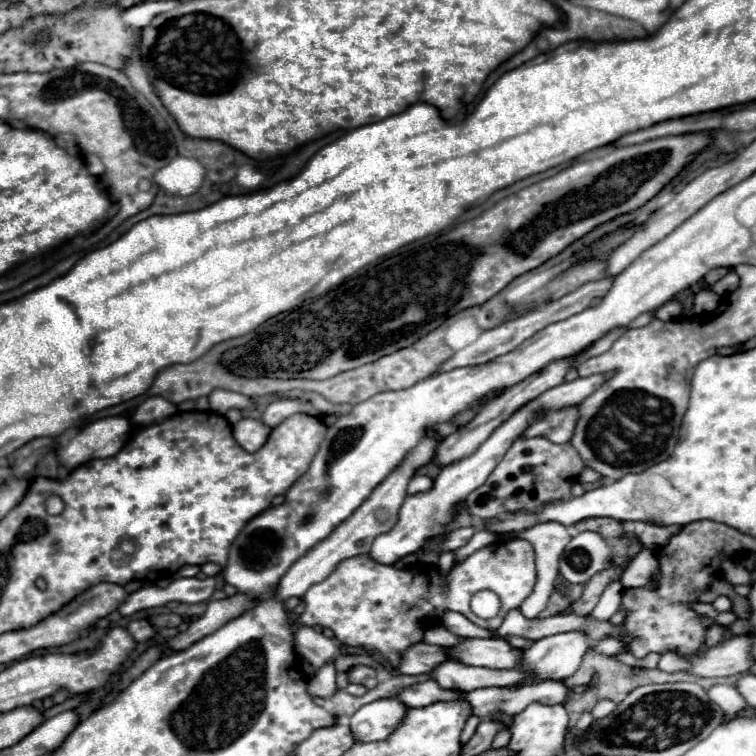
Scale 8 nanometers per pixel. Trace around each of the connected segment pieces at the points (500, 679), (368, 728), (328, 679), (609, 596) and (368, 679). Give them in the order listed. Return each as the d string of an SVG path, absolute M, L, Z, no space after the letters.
M444 662L438 668L434 668L432 678L442 686L450 690L462 690L470 692L476 688L490 688L490 686L516 686L520 684L520 670L492 670L492 668L480 668L480 666L464 666L462 662Z
M384 698L362 706L350 716L350 730L356 742L382 742L400 726L408 706L400 706L396 698Z
M332 664L322 666L314 678L310 678L308 682L308 692L312 696L320 696L320 698L332 698L338 692L336 686L336 668Z
M612 580L608 582L608 586L604 588L596 608L588 614L590 618L598 620L598 622L606 622L612 618L612 614L616 614L616 610L620 608L620 600L622 600L622 592L624 592L624 586L620 580Z
M354 666L348 674L350 682L354 684L362 684L366 688L374 688L376 686L376 670L368 668L368 666Z

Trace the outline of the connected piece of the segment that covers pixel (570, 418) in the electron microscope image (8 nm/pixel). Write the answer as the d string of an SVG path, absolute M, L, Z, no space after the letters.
M576 406L564 408L558 412L548 412L540 420L528 426L522 438L532 438L532 436L544 436L556 444L564 444L572 438L574 426L578 420L578 410Z

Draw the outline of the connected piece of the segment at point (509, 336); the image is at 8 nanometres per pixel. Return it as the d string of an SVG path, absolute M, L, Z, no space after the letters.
M612 278L584 284L584 286L580 286L578 290L574 290L572 294L566 294L566 296L560 298L560 300L548 302L548 304L544 304L544 306L540 306L540 308L536 308L536 310L532 310L532 312L528 312L528 314L524 314L524 316L512 318L512 320L508 320L508 322L504 322L504 324L492 328L492 330L482 332L480 338L478 338L474 344L470 344L470 346L458 350L452 358L448 358L448 362L444 362L444 366L440 366L440 370L436 370L436 374L440 374L440 372L448 372L448 370L454 370L454 368L460 368L460 366L484 364L484 362L490 362L490 360L496 358L496 356L502 356L502 354L514 350L516 346L520 346L520 342L524 342L526 338L530 338L532 334L536 334L536 332L542 330L544 326L554 324L554 322L560 322L560 320L564 320L564 318L570 318L572 314L578 314L580 310L586 310L586 308L590 306L592 298L598 298L598 296L602 298L602 296L610 290L610 286L612 286Z

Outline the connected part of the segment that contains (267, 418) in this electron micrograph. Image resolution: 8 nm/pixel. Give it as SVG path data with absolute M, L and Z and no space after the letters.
M282 398L282 400L274 400L262 414L262 422L268 428L276 428L280 422L284 422L286 418L294 416L294 414L308 414L308 416L318 416L318 412L314 410L314 406L306 400L296 400L296 398Z

